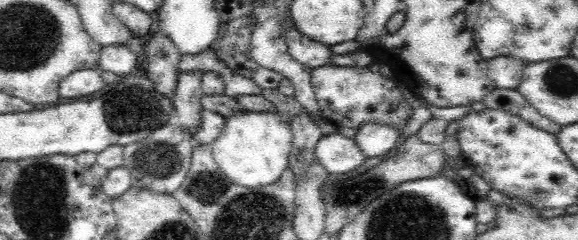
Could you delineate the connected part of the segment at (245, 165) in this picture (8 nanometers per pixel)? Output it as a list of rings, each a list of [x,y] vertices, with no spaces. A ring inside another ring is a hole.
[[[239,111],[225,118],[225,125],[215,142],[210,143],[219,169],[235,185],[263,187],[279,179],[288,168],[287,153],[292,147],[292,130],[288,119],[275,111]]]

